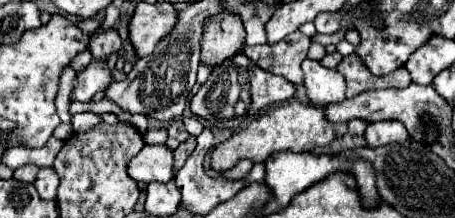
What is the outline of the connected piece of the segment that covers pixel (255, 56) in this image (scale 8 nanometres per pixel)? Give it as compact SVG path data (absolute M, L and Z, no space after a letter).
M295 32L289 34L283 42L277 42L275 46L245 46L243 54L263 70L279 74L291 84L303 84L301 62L307 58L309 44L309 36Z

